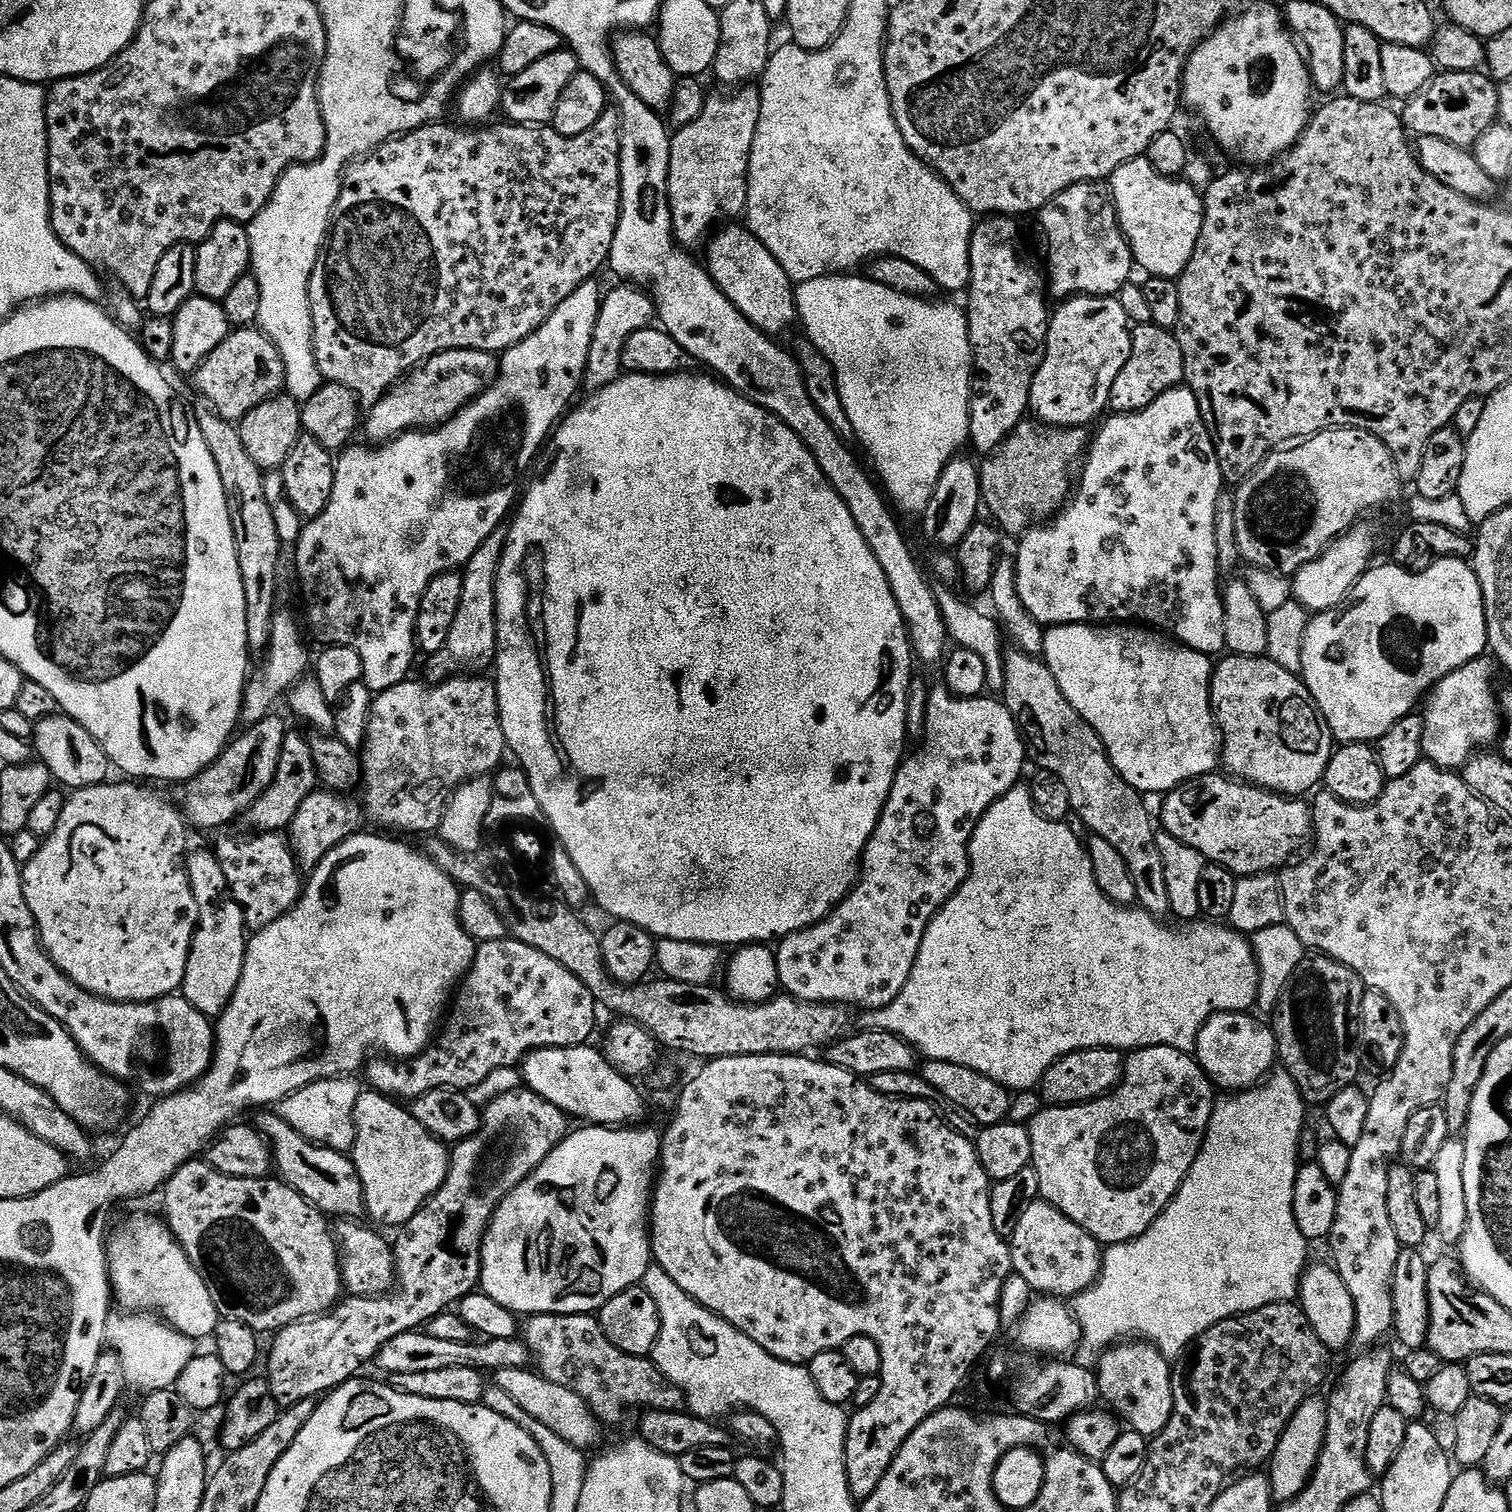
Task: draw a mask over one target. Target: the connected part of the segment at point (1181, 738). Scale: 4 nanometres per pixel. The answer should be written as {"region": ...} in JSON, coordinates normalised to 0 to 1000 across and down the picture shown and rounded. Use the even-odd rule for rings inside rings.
{"region":[[[738,411],[735,414],[699,413],[690,419],[689,436],[697,446],[705,464],[718,475],[730,491],[738,511],[755,525],[776,524],[780,519],[805,510],[808,503],[808,487],[802,470],[802,437],[787,427],[759,414]]]}

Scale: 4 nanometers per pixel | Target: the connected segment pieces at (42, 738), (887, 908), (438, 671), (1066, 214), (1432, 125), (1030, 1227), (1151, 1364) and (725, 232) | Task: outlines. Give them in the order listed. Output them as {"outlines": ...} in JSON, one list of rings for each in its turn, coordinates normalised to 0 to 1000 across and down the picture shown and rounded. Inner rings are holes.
{"outlines":[[[[38,472],[32,474],[30,476],[24,476],[22,479],[21,491],[26,505],[33,509],[35,517],[45,522],[59,521],[63,519],[68,519],[72,515],[73,503],[67,493],[62,487],[46,474]]],[[[620,454],[614,457],[613,466],[611,489],[606,494],[609,495],[604,500],[603,498],[599,499],[595,504],[595,509],[591,515],[591,520],[589,522],[581,546],[573,560],[569,579],[564,585],[563,589],[558,593],[556,598],[554,598],[550,601],[550,604],[545,608],[536,611],[530,616],[524,616],[522,619],[518,620],[513,628],[517,654],[526,661],[532,661],[539,664],[558,664],[563,665],[564,667],[565,667],[565,666],[569,667],[568,668],[585,667],[587,664],[591,663],[591,660],[594,660],[594,657],[597,657],[597,652],[599,652],[599,647],[602,647],[602,642],[604,642],[604,636],[607,634],[607,628],[610,626],[612,612],[615,612],[615,610],[620,604],[622,600],[635,588],[636,583],[640,580],[640,558],[643,556],[643,550],[645,549],[646,545],[649,541],[649,538],[652,538],[653,534],[657,530],[660,530],[660,528],[663,528],[663,525],[665,525],[669,521],[673,521],[675,518],[675,513],[677,511],[677,505],[679,506],[679,493],[675,481],[673,480],[672,476],[670,475],[664,465],[661,462],[651,460],[638,463],[635,460],[631,460],[628,456]]],[[[331,348],[328,349],[324,353],[324,356],[321,356],[321,358],[319,358],[319,361],[316,361],[316,364],[313,364],[313,366],[310,370],[310,372],[306,376],[307,385],[306,386],[306,398],[303,398],[303,406],[300,406],[300,414],[298,414],[298,420],[295,421],[295,427],[292,427],[292,430],[285,432],[282,435],[283,437],[283,447],[282,449],[286,452],[292,452],[293,450],[298,450],[300,447],[307,447],[308,446],[317,446],[321,443],[319,442],[325,442],[328,435],[328,380],[331,376],[331,370],[333,366],[333,362],[336,358],[336,349]]],[[[729,121],[708,123],[688,138],[687,145],[693,158],[692,185],[696,196],[738,196],[749,185],[749,166],[741,151],[735,128]]],[[[981,47],[952,48],[927,71],[929,84],[935,91],[954,91],[962,97],[973,99],[991,79],[990,54]]],[[[686,793],[673,806],[673,812],[668,818],[669,841],[690,858],[711,858],[728,845],[729,823],[713,808],[708,808],[702,800]]],[[[741,888],[728,897],[724,907],[729,928],[733,928],[731,929],[748,946],[761,951],[774,940],[776,933],[775,905],[774,900],[763,889]]],[[[484,147],[477,150],[468,159],[468,164],[467,177],[472,187],[496,214],[511,224],[516,224],[518,220],[527,216],[526,192],[524,185],[494,149]]]]}

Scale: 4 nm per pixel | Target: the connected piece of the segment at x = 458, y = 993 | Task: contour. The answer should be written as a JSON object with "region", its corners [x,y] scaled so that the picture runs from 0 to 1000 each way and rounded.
{"region":[[[338,620],[317,624],[312,641],[301,654],[298,669],[292,677],[294,683],[288,686],[287,692],[281,693],[277,698],[272,700],[244,700],[242,704],[243,719],[263,729],[276,728],[284,724],[284,721],[290,720],[313,720],[323,710],[327,710],[327,708],[346,704],[347,700],[352,696],[359,693],[379,693],[389,690],[389,685],[392,683],[392,667],[392,655],[385,652],[385,649],[382,649],[382,647],[377,644],[374,639],[366,636],[364,631],[358,631],[358,628],[353,628],[353,626],[348,626]]]}

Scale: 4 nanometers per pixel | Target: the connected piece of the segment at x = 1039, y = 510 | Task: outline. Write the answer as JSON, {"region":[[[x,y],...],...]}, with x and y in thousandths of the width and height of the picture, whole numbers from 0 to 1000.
{"region":[[[678,276],[675,278],[675,281],[673,282],[671,286],[669,286],[669,288],[667,289],[665,292],[663,292],[663,295],[660,298],[657,299],[655,302],[653,302],[647,308],[648,311],[648,330],[649,331],[650,335],[652,337],[652,339],[654,339],[655,343],[657,345],[659,349],[661,350],[662,353],[665,355],[670,354],[670,356],[674,356],[677,354],[677,353],[681,352],[682,349],[686,349],[694,344],[696,343],[696,341],[698,341],[699,339],[701,338],[702,336],[704,335],[704,333],[706,333],[708,330],[708,326],[710,323],[710,315],[708,315],[706,313],[706,307],[709,307],[712,304],[712,302],[716,302],[718,301],[718,297],[721,293],[721,286],[719,282],[716,283],[697,283],[695,282],[691,282],[685,277]]]}

